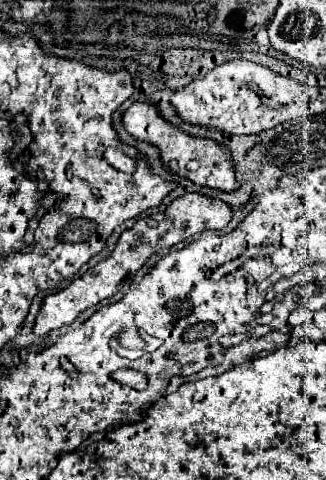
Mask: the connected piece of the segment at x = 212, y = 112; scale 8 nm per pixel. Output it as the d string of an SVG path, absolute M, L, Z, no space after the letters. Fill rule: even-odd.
M232 59L218 67L214 67L202 79L194 79L184 89L178 89L172 97L172 105L176 107L178 115L190 123L198 123L204 127L216 127L224 133L258 133L270 129L282 121L278 119L262 119L264 103L266 107L274 107L272 94L278 93L280 75L270 71L260 63L252 63L246 59ZM264 97L270 97L264 101Z

